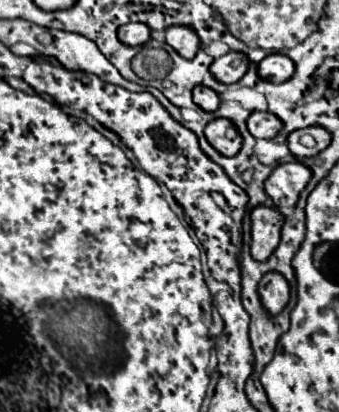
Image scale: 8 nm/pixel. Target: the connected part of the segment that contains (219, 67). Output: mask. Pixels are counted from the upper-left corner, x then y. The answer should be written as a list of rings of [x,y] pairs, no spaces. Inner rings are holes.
[[[230,51],[230,53],[222,55],[220,59],[214,59],[214,63],[210,67],[214,79],[220,83],[226,83],[226,85],[240,81],[244,77],[246,69],[248,69],[246,55],[236,53],[236,51]]]

